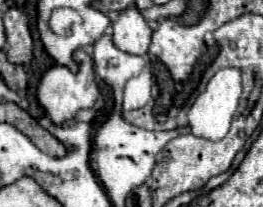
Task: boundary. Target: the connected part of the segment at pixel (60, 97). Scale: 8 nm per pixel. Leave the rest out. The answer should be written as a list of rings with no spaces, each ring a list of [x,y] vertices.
[[[87,57],[79,71],[73,75],[67,67],[63,65],[53,65],[41,79],[39,83],[39,89],[37,89],[37,99],[41,103],[41,107],[47,111],[47,115],[51,117],[51,121],[55,125],[61,125],[61,123],[67,123],[69,119],[75,117],[75,113],[79,109],[91,109],[95,105],[99,97],[99,87],[97,87],[97,81],[95,81],[95,73],[93,73],[93,65],[91,65],[91,57]]]

